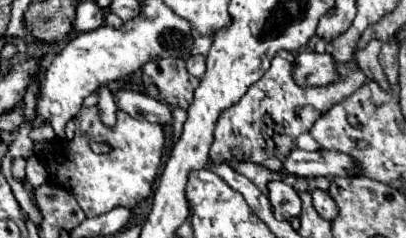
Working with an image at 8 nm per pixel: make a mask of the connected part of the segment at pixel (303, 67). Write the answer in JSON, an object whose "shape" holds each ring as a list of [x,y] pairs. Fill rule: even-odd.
{"shape":[[[301,51],[295,59],[293,79],[301,87],[321,87],[337,79],[337,67],[331,55],[321,55],[315,51]]]}

